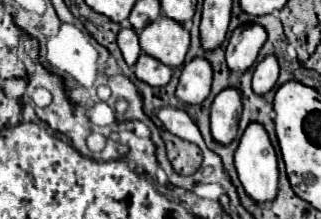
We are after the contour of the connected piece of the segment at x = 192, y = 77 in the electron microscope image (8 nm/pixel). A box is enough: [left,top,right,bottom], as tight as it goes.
[177,57,213,105]

